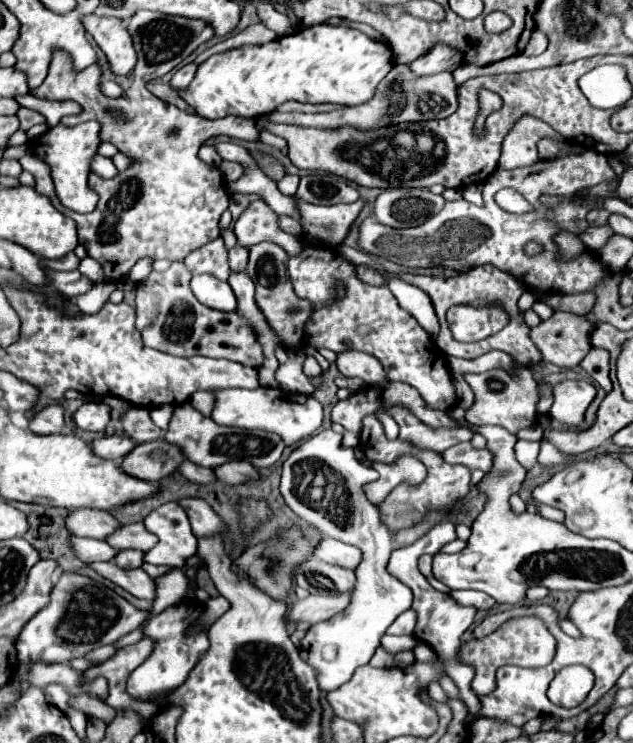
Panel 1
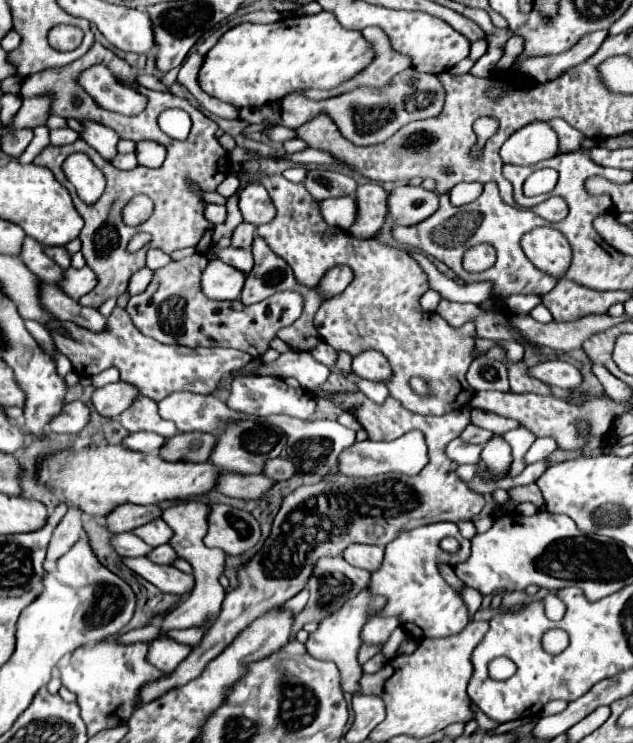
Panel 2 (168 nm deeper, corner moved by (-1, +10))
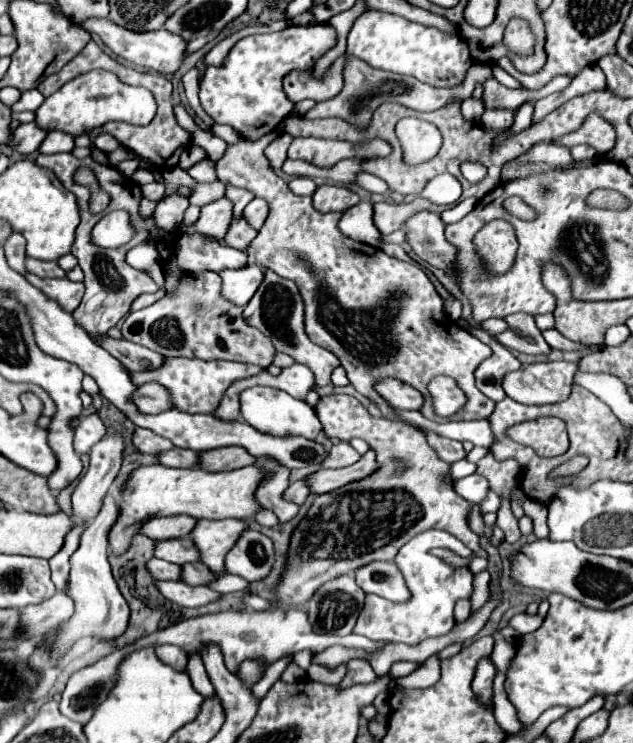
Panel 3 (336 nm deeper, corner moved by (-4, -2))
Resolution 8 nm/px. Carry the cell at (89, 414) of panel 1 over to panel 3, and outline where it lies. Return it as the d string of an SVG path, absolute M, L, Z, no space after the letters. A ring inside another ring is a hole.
M155 382L139 386L133 392L131 402L137 404L137 410L139 412L145 412L145 414L157 414L157 412L163 412L163 410L169 410L171 408L169 392L163 386L155 384Z

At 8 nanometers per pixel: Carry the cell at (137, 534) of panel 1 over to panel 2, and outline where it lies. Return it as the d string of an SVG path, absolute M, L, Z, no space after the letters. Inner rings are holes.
M160 518L158 520L152 520L152 522L148 522L148 524L140 526L140 528L136 528L134 534L138 538L142 538L146 544L154 546L154 548L156 546L162 546L162 544L168 544L170 538L174 536L172 528L164 520L160 520Z

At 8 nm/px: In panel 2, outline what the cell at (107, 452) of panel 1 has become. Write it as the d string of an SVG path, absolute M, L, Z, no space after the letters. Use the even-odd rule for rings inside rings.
M134 432L124 440L124 446L138 452L158 452L164 446L166 438L152 432Z

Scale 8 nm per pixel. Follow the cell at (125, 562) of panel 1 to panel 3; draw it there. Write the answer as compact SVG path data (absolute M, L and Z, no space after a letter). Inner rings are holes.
M193 562L193 564L183 564L181 566L181 580L189 586L199 586L199 584L207 584L211 580L215 580L217 576L205 568L201 562Z

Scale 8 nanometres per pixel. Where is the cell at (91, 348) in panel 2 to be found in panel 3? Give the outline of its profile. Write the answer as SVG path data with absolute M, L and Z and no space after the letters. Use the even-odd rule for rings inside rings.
M165 358L165 364L161 368L155 368L153 372L131 372L131 380L135 386L147 384L149 380L157 380L157 384L169 388L169 394L173 396L173 406L183 412L213 412L223 392L229 388L231 382L239 378L249 378L261 372L259 366L243 364L243 362L207 362L207 360L195 360L195 358Z

